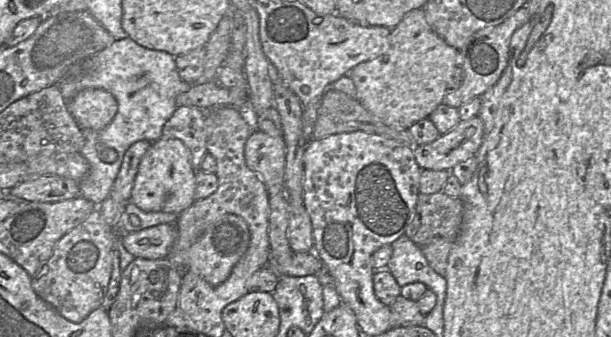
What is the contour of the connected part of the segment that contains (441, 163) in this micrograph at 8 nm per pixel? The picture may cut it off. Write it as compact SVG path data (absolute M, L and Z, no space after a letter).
M473 117L459 123L431 143L414 147L414 157L421 170L449 171L459 162L475 156L484 135L483 121Z

